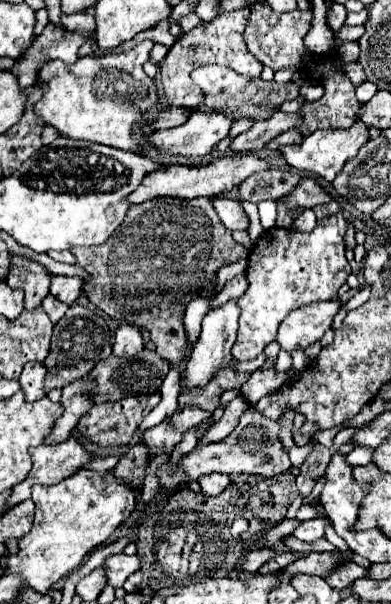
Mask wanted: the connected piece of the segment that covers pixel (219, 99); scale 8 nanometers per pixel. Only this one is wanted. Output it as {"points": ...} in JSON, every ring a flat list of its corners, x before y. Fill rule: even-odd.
{"points":[[207,65,207,67,195,69,193,79,201,87,201,91,205,93,203,107,195,107,193,111,211,111,211,107,223,107,223,111,227,111,233,119,241,119,241,117,267,119,275,113,275,109,283,101,295,99,299,95,299,85,293,81,275,83,275,81,263,81,261,77,251,79,251,77,235,73,233,69,219,67,219,65]]}

